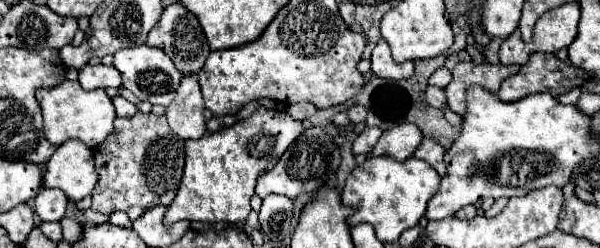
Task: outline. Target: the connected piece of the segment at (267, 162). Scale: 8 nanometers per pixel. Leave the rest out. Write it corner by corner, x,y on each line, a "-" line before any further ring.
260,106
250,118
236,122
234,126
222,128
218,132
206,132
198,140
186,142
186,166
184,176
180,182
180,188
176,192
174,202
168,206
164,224
170,226
178,220
190,220
190,222
244,222
250,214
250,198
254,194
256,180
268,170
274,168
274,164
280,160
284,150
302,134
302,122
290,118
286,112
280,110
268,110

